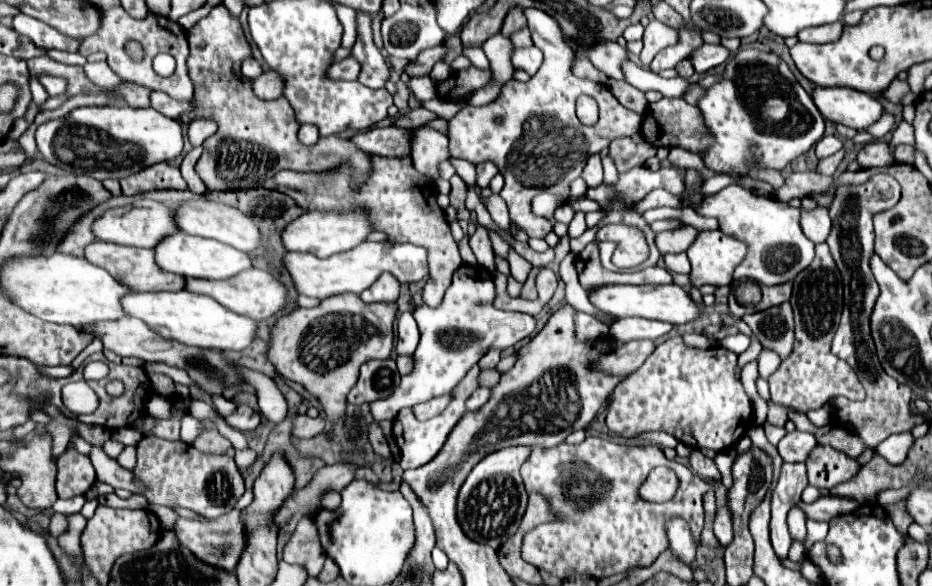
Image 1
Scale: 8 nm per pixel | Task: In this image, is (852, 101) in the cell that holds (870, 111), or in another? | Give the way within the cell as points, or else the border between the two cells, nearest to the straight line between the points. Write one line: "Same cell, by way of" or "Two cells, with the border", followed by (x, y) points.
Same cell, by way of (862, 113)

